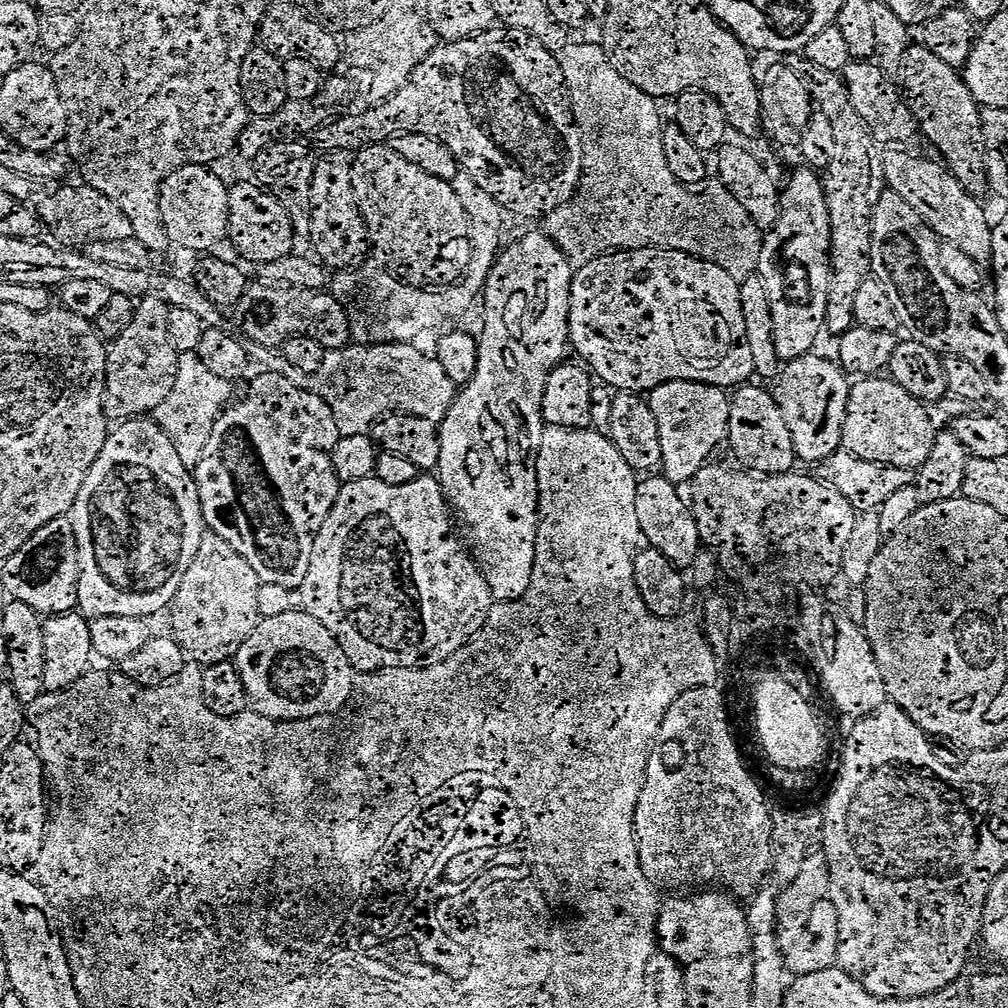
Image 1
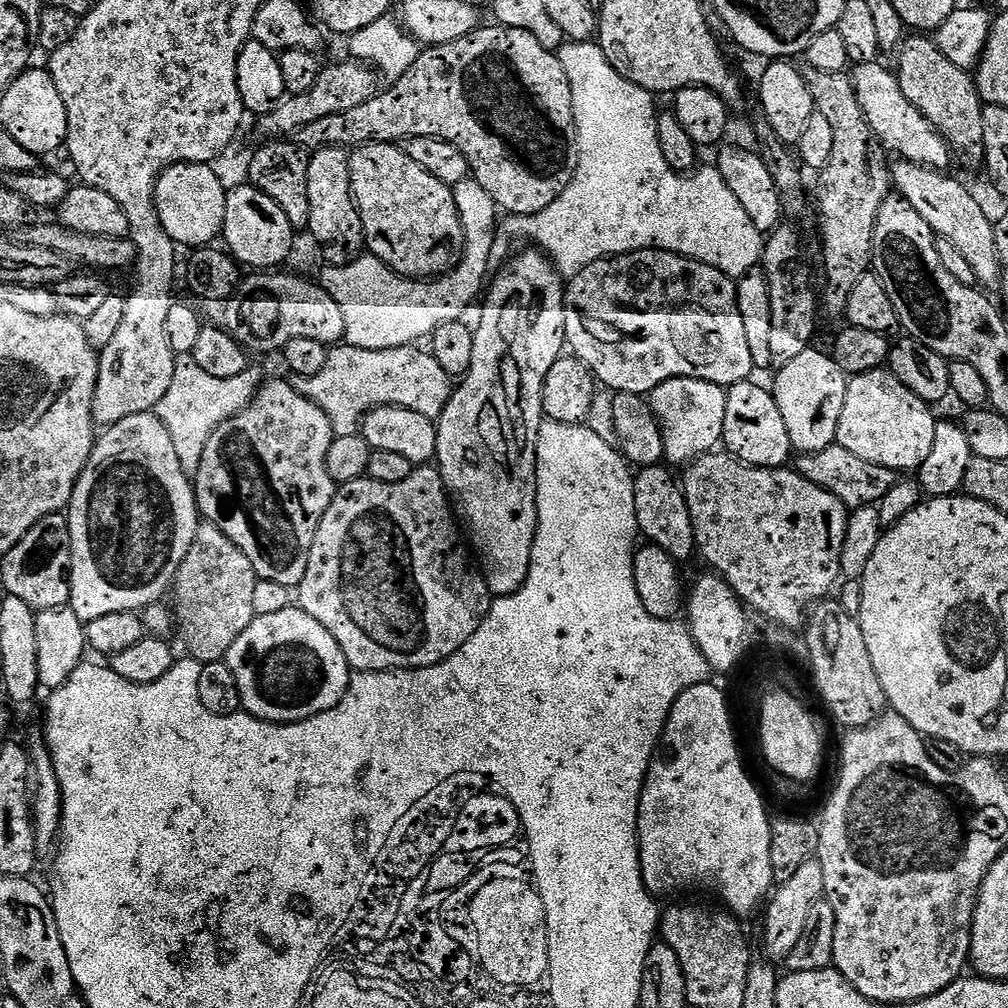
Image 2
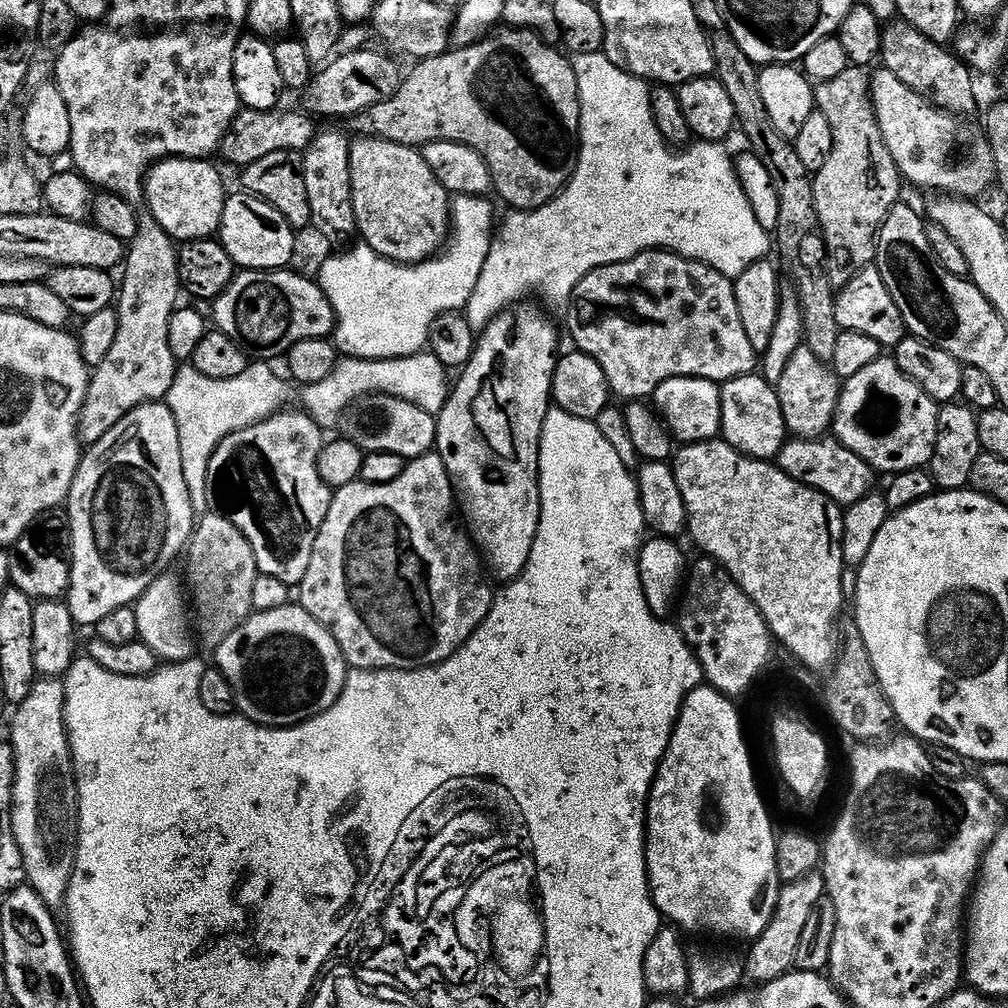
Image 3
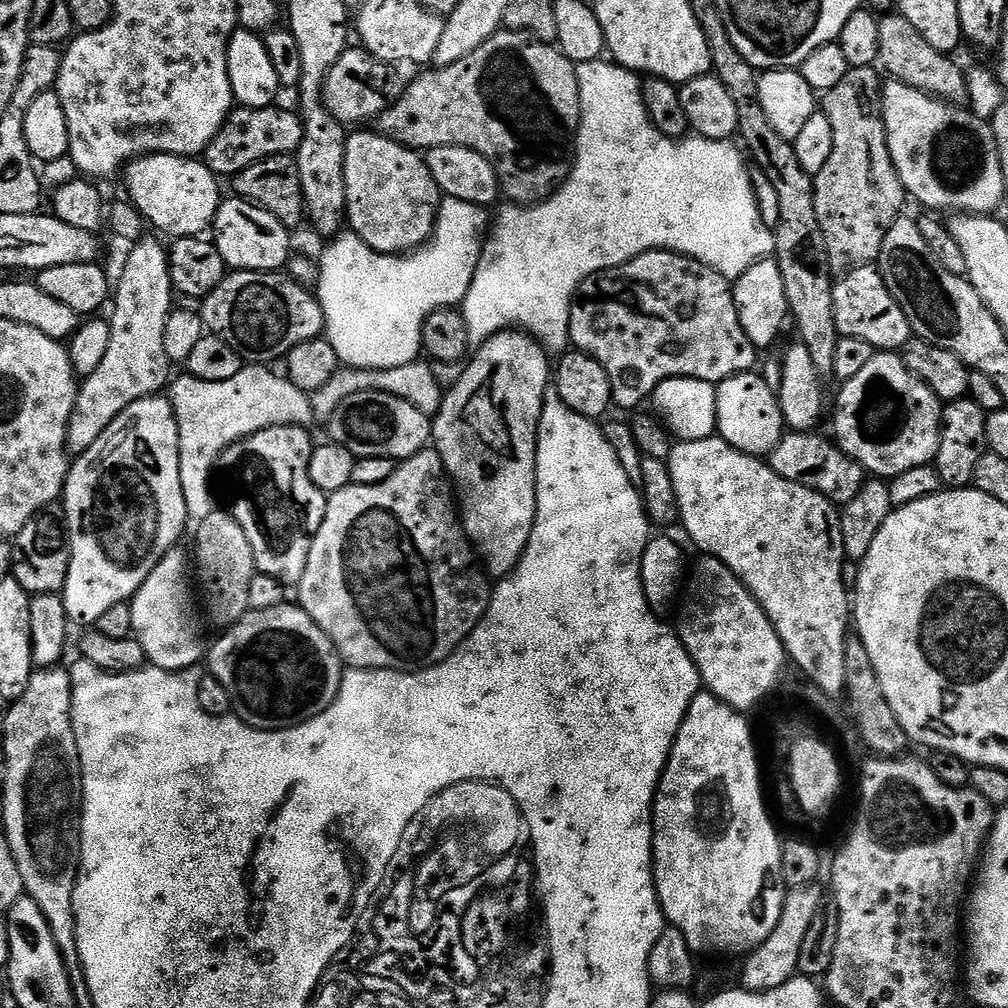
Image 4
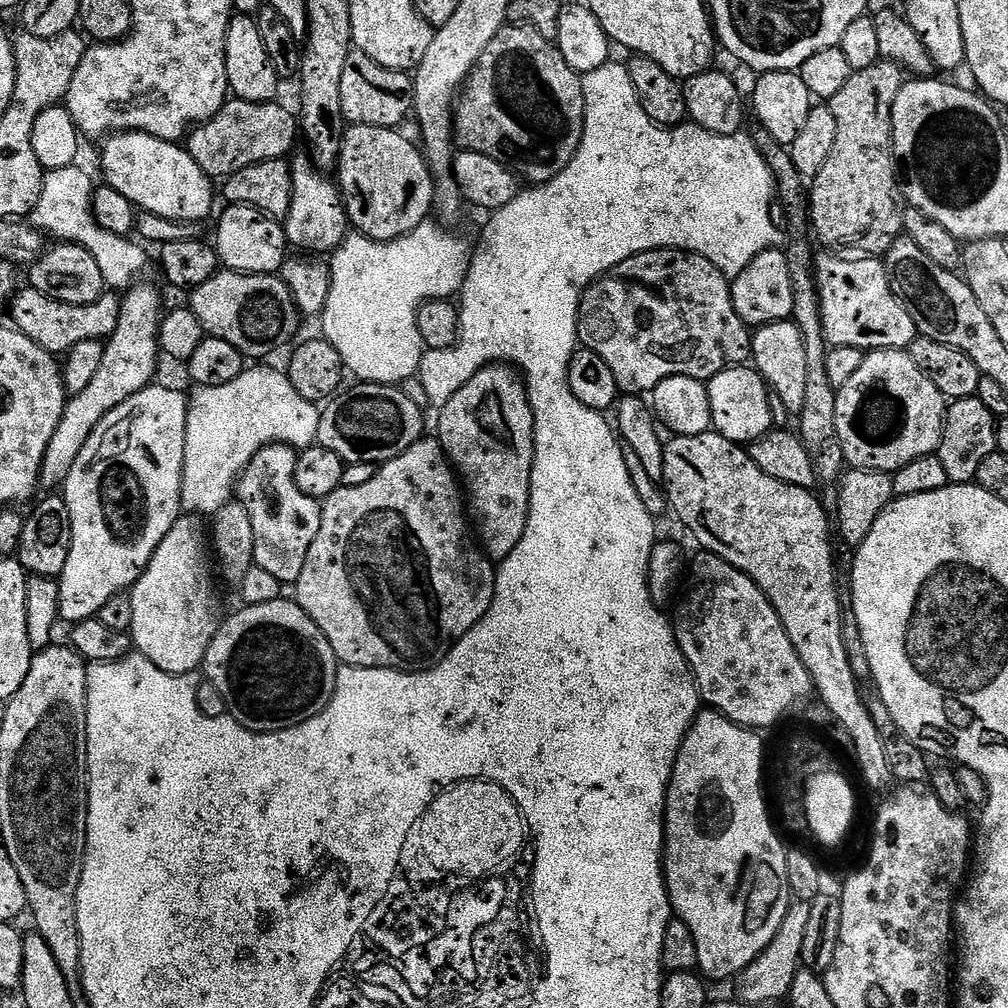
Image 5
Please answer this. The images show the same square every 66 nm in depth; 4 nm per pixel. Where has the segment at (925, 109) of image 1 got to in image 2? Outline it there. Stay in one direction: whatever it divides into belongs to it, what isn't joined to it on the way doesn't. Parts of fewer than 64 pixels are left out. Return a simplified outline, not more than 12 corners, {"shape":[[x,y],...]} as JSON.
{"shape":[[924,34],[909,35],[896,81],[955,159],[984,164],[975,79]]}

